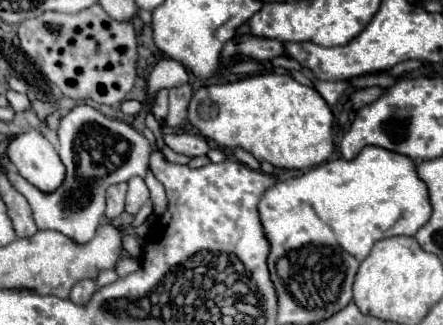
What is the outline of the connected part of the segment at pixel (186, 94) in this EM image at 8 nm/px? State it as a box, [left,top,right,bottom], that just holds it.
[164,83,192,127]

